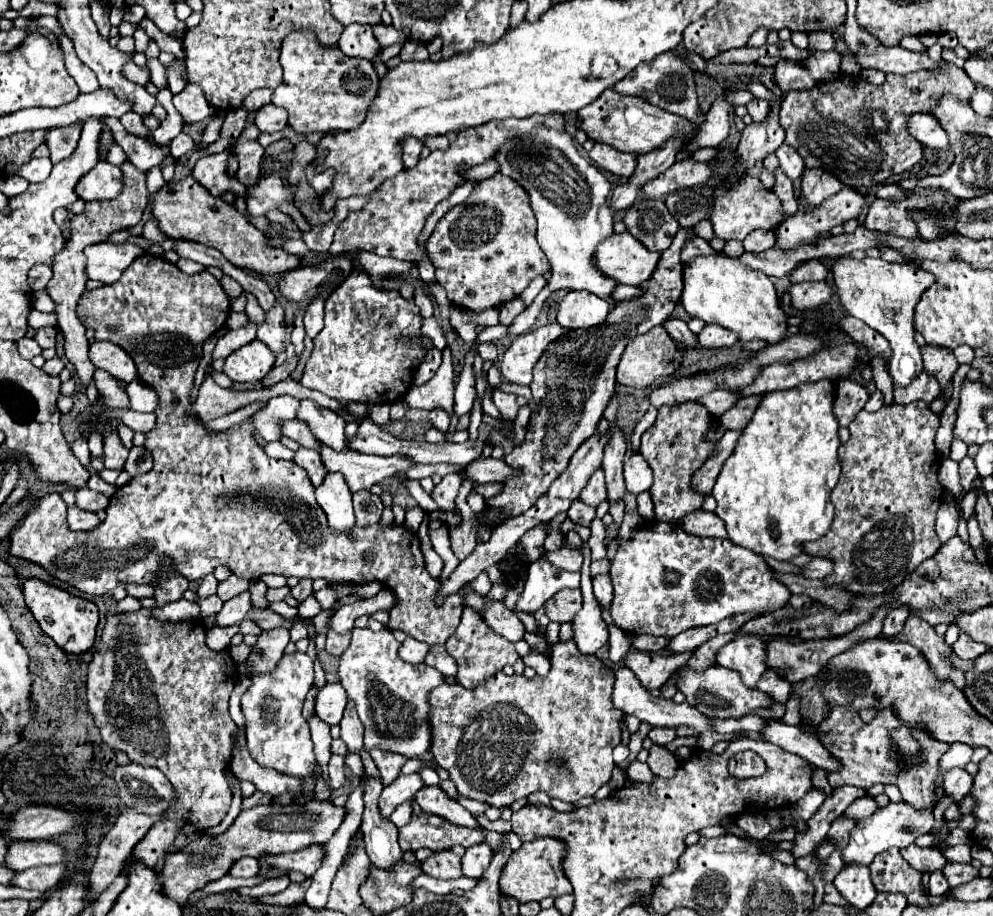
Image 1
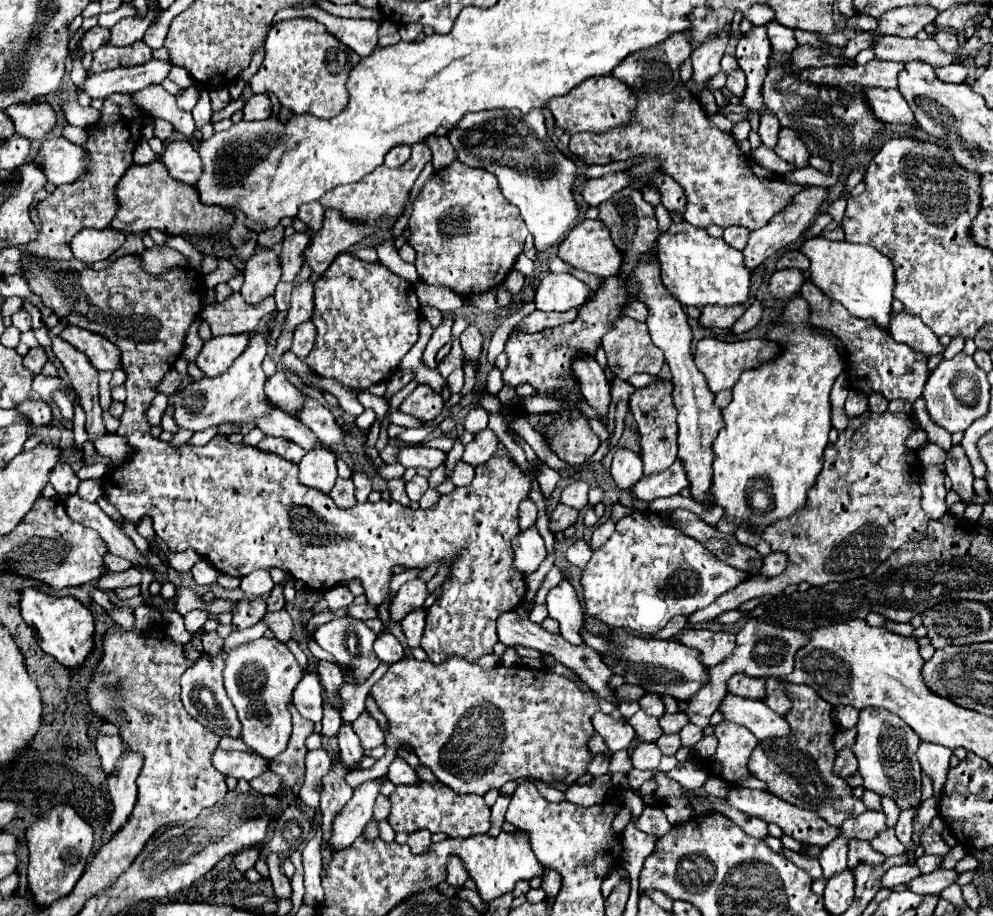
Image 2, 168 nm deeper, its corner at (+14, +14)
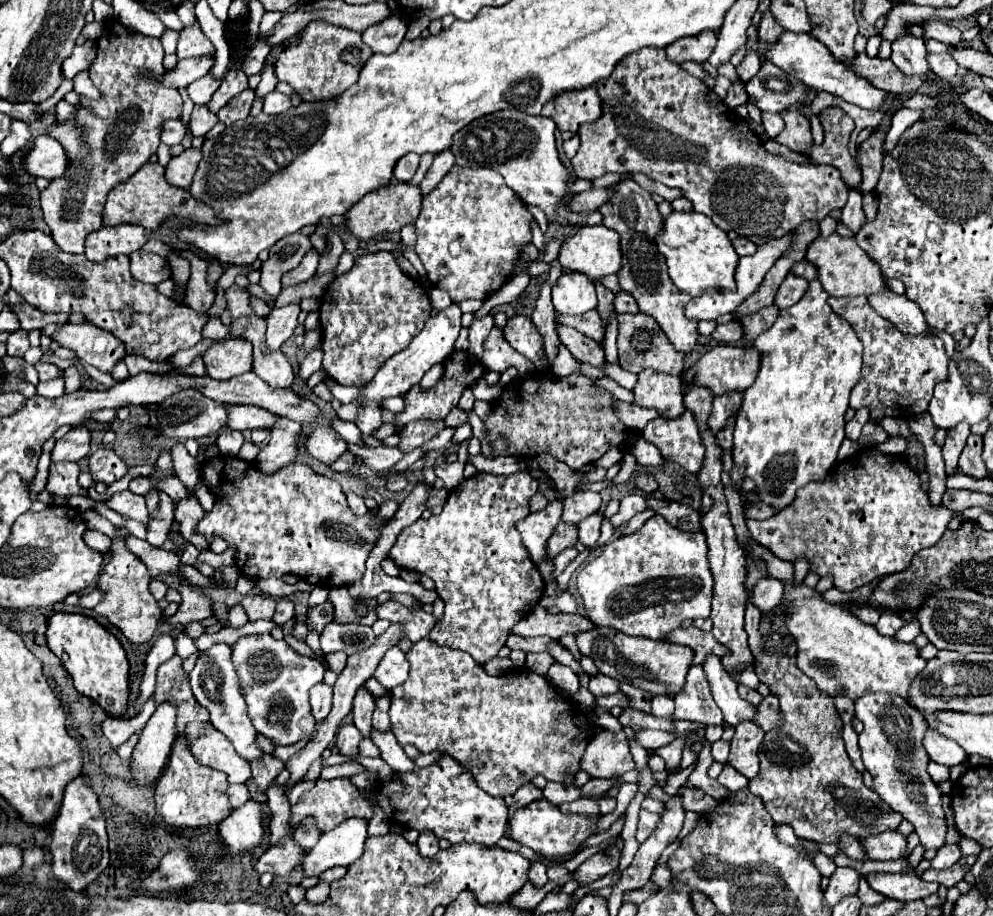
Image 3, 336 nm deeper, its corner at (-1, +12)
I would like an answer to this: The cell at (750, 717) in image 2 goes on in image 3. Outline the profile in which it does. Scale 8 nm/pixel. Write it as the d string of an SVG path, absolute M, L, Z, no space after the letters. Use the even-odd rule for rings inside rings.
M710 654L704 662L702 662L704 674L708 678L710 690L712 690L712 698L718 704L718 708L724 714L724 720L730 726L738 726L744 720L750 720L752 714L756 714L756 706L750 706L748 702L744 702L738 692L736 692L736 682L732 682L732 678L726 674L726 670L720 666L720 658Z

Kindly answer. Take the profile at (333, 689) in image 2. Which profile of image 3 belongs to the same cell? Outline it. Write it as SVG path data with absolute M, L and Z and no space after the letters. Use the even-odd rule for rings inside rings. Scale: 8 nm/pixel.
M332 652L332 654L326 654L326 662L330 666L332 672L340 674L340 670L344 668L344 662L346 662L346 654L344 652Z

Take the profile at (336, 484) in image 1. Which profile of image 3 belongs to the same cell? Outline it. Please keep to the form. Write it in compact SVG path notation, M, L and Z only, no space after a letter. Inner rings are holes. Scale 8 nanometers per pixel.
M318 426L318 428L314 428L306 436L304 446L306 446L306 450L308 450L310 456L318 458L326 466L330 466L332 462L336 462L346 452L346 440L340 438L338 432L332 430L330 426Z

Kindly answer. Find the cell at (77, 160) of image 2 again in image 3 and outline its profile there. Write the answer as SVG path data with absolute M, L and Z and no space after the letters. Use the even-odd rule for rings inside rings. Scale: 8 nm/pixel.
M38 136L34 140L34 146L22 160L22 168L26 174L34 178L42 176L48 180L64 174L66 166L68 166L68 160L66 160L64 148L54 138L48 138L48 136Z

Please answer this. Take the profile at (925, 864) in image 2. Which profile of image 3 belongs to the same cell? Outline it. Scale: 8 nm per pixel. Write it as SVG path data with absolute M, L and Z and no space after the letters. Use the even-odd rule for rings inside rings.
M942 846L936 854L936 858L932 860L932 868L938 868L938 870L950 868L952 864L956 864L960 860L960 856L962 856L962 852L958 846Z

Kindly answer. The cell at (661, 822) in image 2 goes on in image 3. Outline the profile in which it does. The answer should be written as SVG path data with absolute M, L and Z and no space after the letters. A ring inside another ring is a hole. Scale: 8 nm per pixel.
M640 810L640 822L638 822L638 832L636 832L636 840L640 844L652 834L652 830L656 828L656 822L658 822L658 814Z

